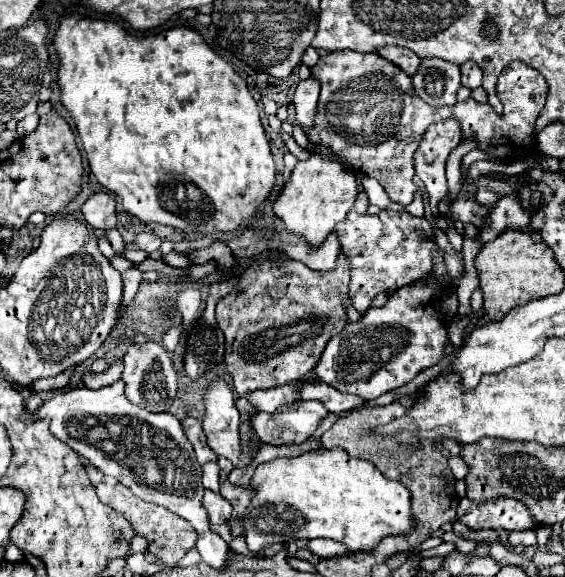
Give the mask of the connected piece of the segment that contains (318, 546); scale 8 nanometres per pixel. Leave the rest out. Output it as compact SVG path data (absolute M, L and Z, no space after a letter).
M310 540L308 542L308 550L312 550L314 554L322 556L322 558L330 558L330 556L340 556L340 554L350 554L346 550L346 546L332 542L332 540Z

